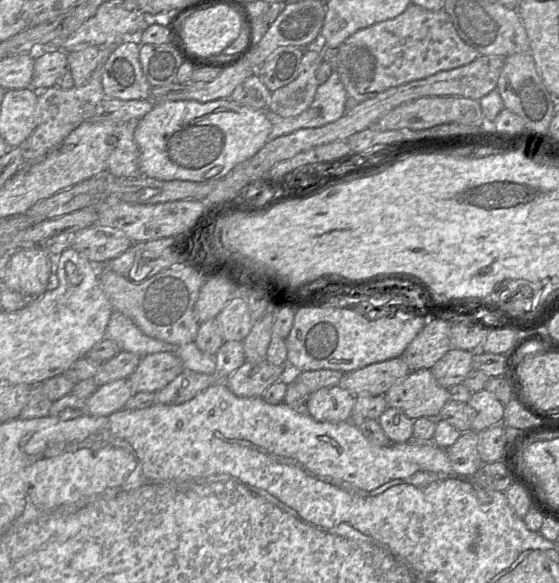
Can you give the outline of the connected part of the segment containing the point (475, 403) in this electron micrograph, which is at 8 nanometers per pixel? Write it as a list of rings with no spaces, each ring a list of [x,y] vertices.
[[[485,389],[478,391],[472,395],[467,403],[474,410],[471,431],[479,433],[502,423],[505,406],[493,393]]]

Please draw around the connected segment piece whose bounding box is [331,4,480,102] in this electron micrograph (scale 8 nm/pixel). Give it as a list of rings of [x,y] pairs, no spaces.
[[[410,4],[399,16],[363,28],[332,52],[332,67],[340,75],[350,100],[363,102],[379,93],[441,71],[467,65],[480,55],[458,35],[444,9],[430,11]]]

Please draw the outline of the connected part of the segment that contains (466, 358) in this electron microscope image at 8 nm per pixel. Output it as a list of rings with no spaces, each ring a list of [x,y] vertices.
[[[450,349],[430,369],[437,383],[446,389],[462,383],[473,369],[473,355],[474,352]]]

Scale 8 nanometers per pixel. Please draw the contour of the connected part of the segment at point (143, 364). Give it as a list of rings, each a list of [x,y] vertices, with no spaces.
[[[158,352],[142,357],[128,380],[133,394],[157,392],[183,371],[183,363],[174,353]]]

